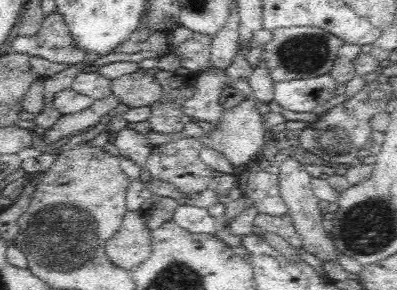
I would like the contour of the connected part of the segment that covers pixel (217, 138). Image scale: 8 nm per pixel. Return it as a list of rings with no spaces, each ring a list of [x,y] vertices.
[[[252,95],[244,98],[236,107],[225,110],[222,121],[214,127],[211,136],[209,138],[200,136],[199,141],[204,147],[214,148],[224,154],[234,168],[244,165],[262,152],[267,143],[269,134],[264,129],[262,118],[263,114],[258,110],[258,101]]]

